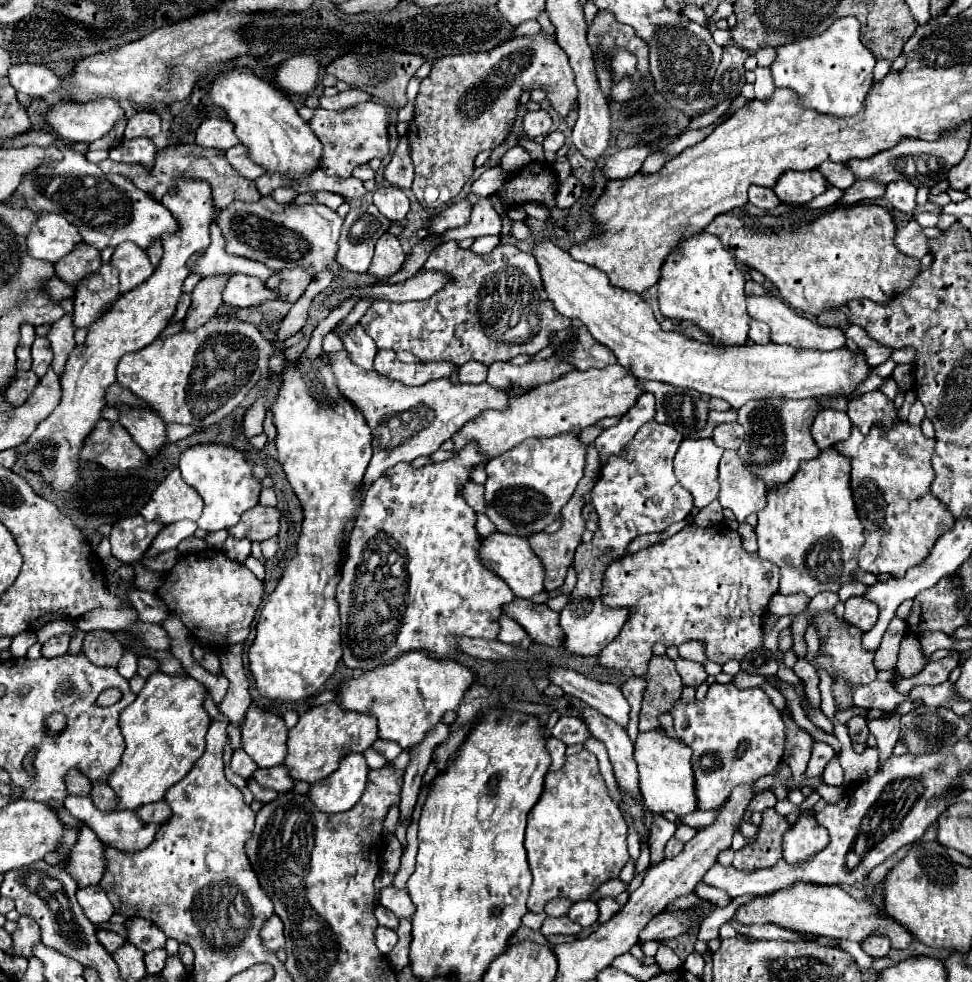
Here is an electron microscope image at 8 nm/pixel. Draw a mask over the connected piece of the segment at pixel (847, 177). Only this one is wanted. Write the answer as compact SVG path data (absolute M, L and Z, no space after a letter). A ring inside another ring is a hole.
M823 163L817 169L825 175L825 179L829 179L831 185L835 185L839 189L847 189L849 185L855 183L855 175L845 163Z

